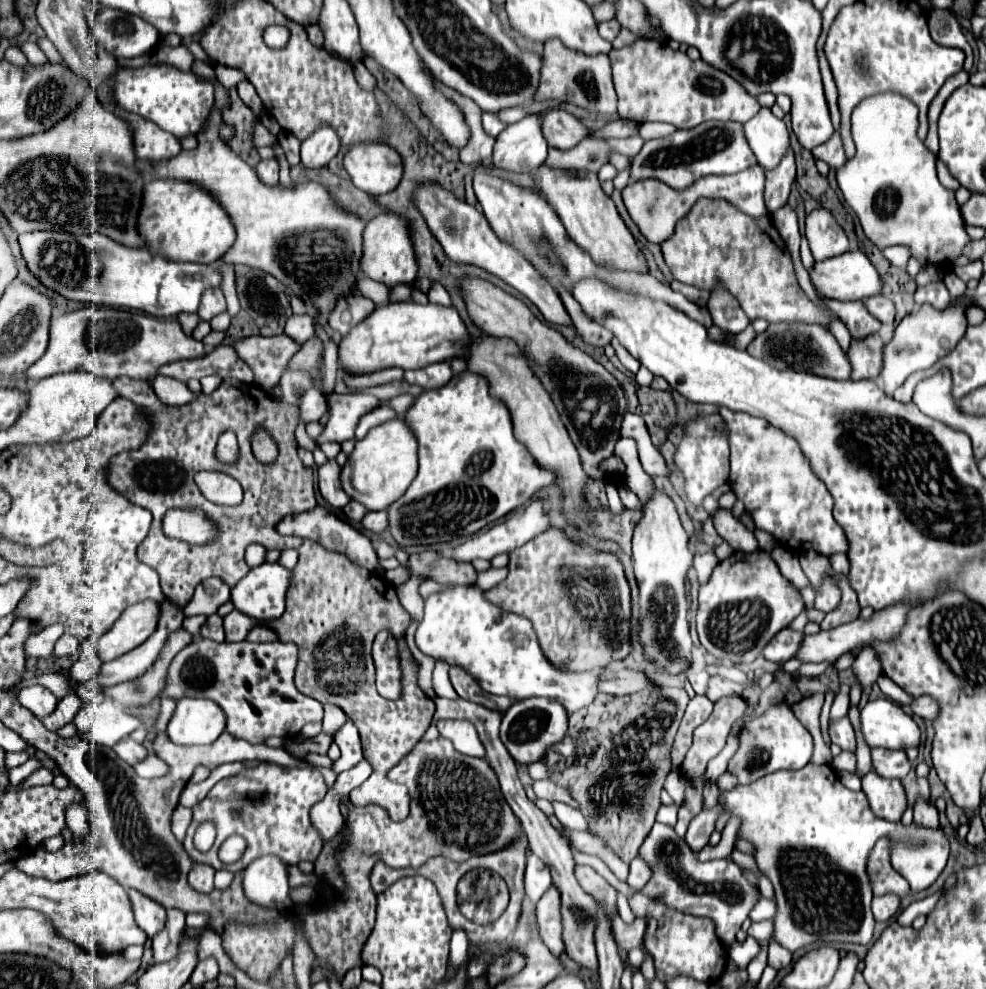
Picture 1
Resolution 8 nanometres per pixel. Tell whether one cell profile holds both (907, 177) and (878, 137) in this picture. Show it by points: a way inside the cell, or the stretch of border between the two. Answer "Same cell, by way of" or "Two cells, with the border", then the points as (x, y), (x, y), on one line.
Same cell, by way of (888, 157)

